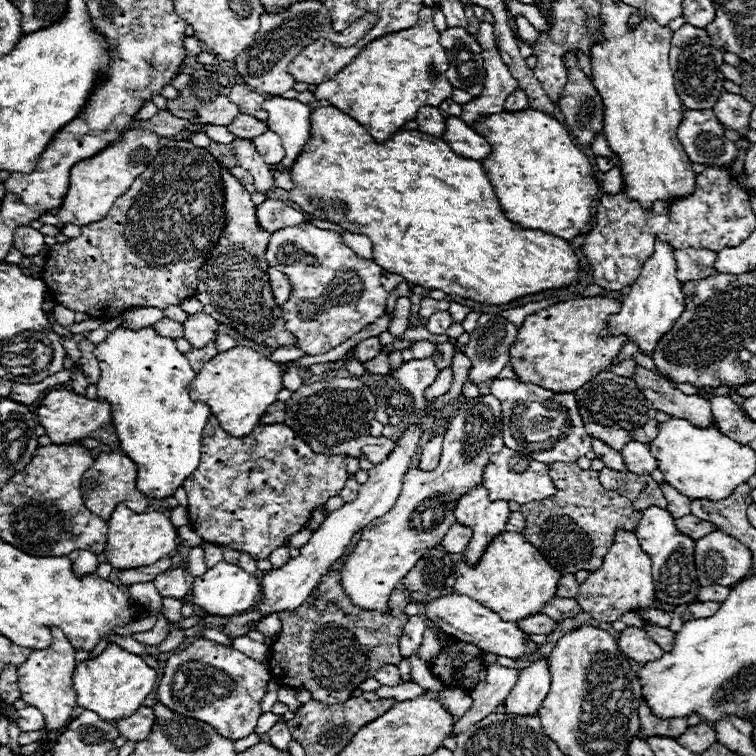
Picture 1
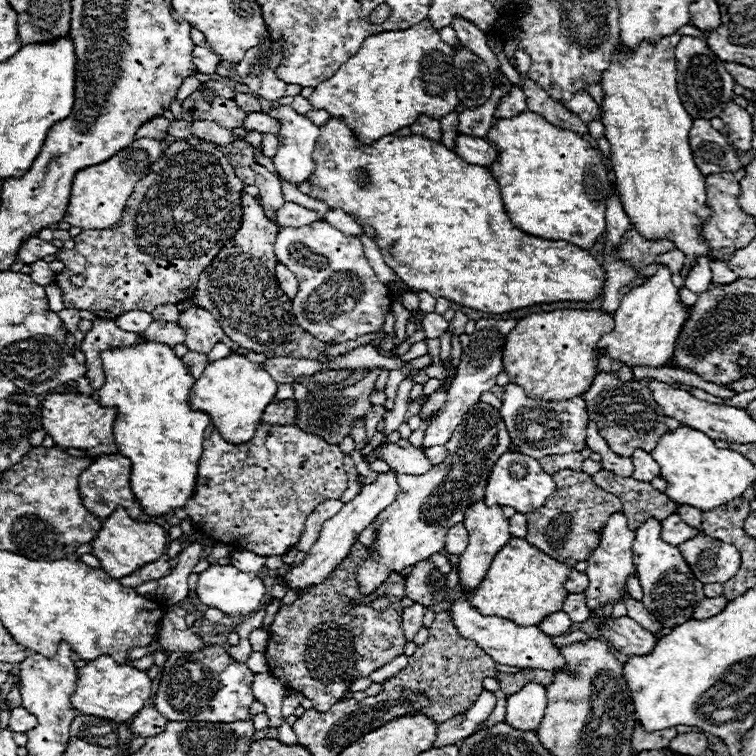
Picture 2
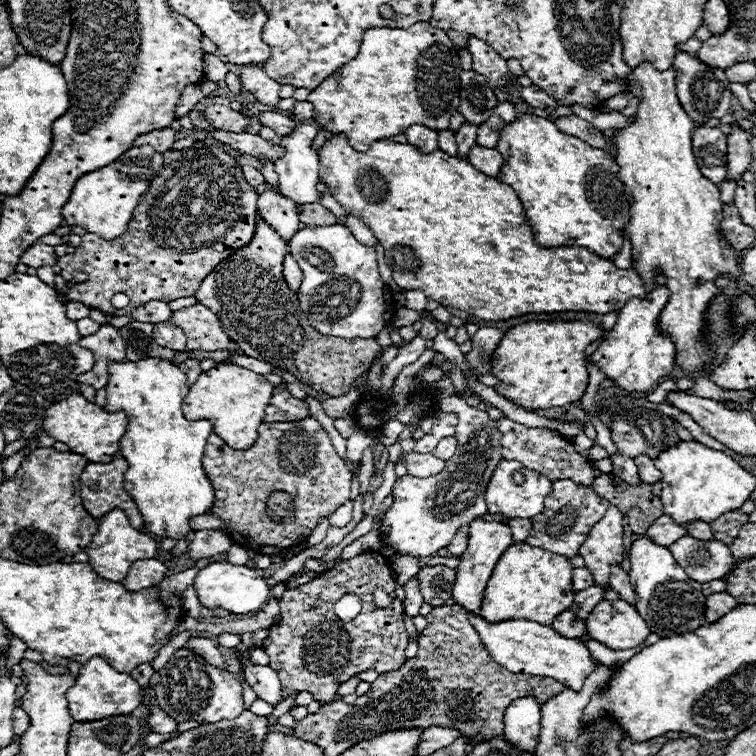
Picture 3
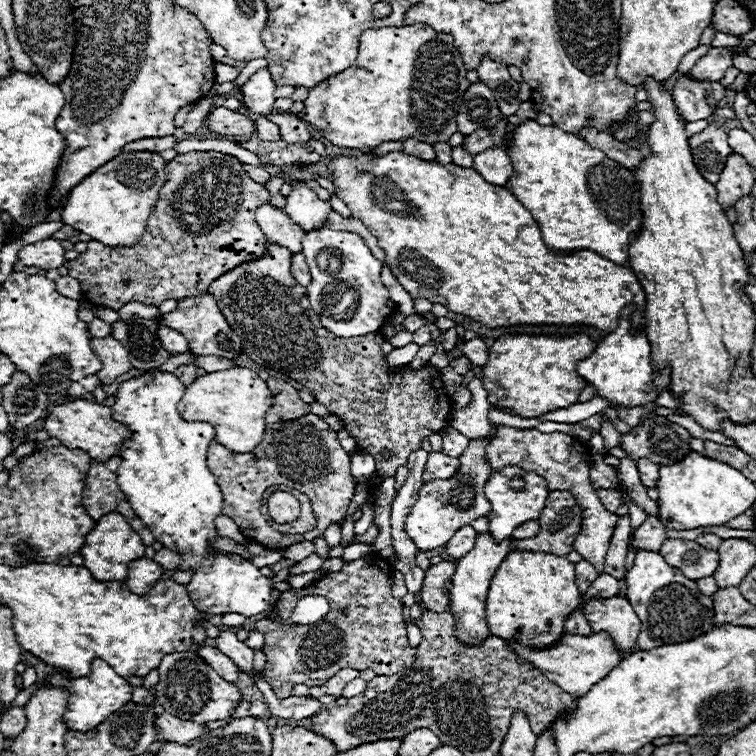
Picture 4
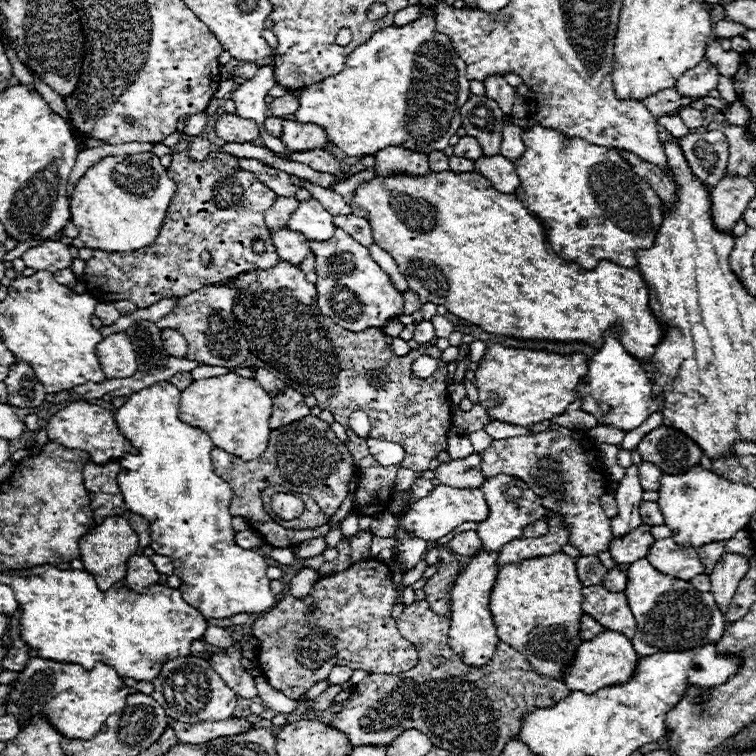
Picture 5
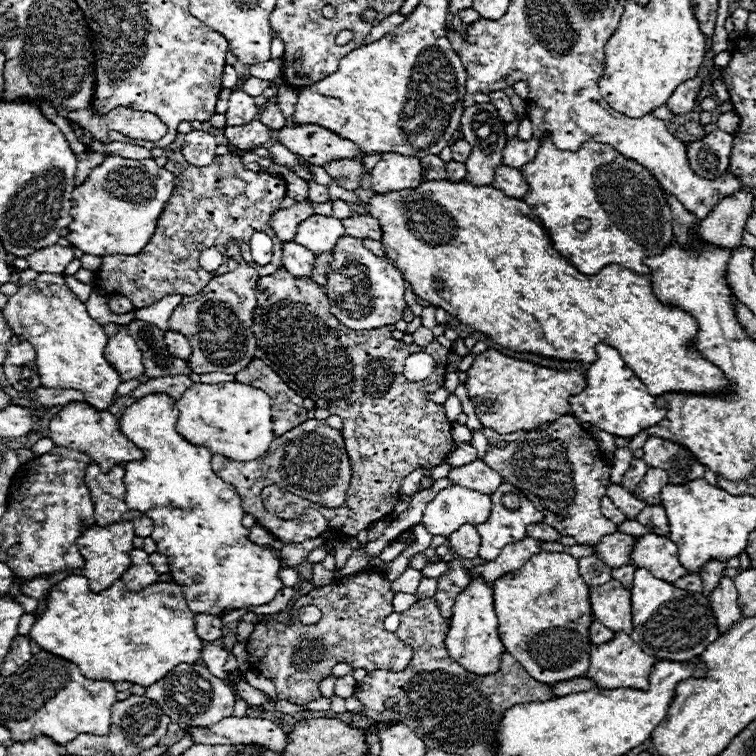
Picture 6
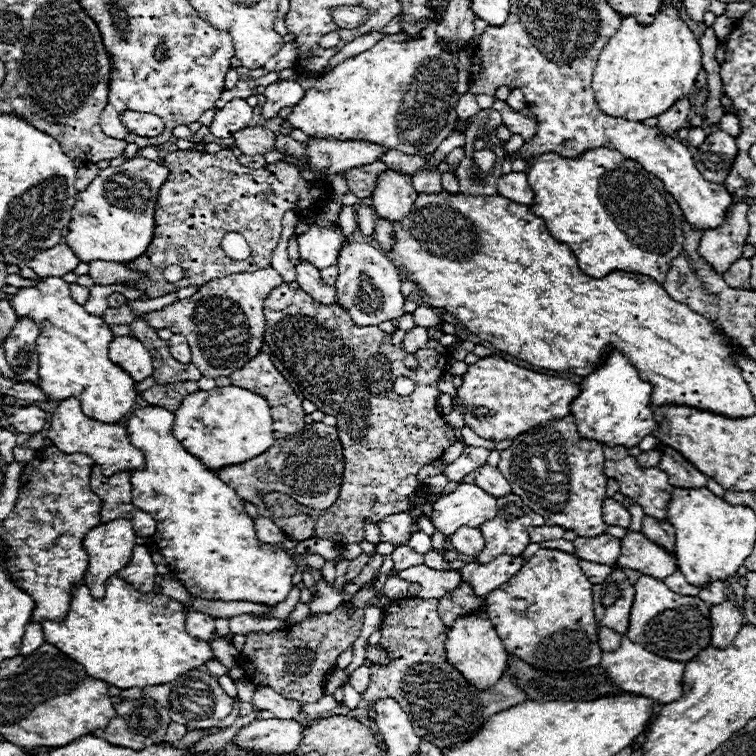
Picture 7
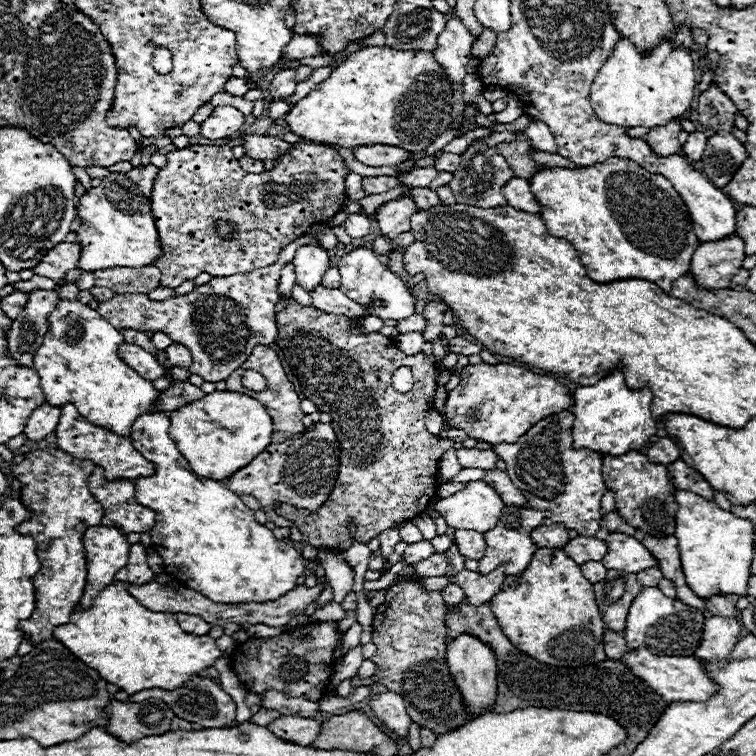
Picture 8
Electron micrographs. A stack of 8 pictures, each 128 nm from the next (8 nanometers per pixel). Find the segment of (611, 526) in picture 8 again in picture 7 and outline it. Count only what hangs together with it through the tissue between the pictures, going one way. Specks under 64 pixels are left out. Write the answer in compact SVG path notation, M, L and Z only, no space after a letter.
M606 498L606 506L602 506L602 514L608 526L620 526L620 528L630 526L630 512L612 498Z

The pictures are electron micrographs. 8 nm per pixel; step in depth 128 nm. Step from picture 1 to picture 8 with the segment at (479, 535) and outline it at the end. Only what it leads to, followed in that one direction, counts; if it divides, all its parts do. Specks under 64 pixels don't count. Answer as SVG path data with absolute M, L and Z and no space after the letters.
M458 636L446 648L448 648L446 650L446 664L450 668L450 676L452 676L454 684L458 686L458 690L464 698L466 710L470 714L480 714L482 710L494 706L494 702L496 702L496 684L498 684L496 682L498 670L496 670L494 652L474 636Z

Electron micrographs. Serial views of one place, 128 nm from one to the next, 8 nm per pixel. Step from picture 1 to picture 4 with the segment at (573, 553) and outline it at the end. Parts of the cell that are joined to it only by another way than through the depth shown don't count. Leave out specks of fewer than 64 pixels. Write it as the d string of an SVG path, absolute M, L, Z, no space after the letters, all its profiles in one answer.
M566 490L550 492L546 500L546 510L542 510L540 532L526 542L510 542L512 550L526 552L546 552L556 556L566 556L572 552L572 542L580 530L582 518L578 504Z

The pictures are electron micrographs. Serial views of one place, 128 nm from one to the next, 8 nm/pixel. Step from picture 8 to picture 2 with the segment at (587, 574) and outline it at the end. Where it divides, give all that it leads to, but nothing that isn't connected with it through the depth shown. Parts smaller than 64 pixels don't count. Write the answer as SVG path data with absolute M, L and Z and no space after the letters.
M572 570L570 578L566 580L566 590L568 590L570 594L576 594L578 590L586 590L586 586L588 586L588 576L586 576L586 572Z

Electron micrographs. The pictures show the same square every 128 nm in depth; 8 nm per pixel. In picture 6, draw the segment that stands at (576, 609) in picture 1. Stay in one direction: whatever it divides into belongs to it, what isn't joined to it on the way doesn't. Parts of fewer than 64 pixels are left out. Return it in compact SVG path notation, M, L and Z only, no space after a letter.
M620 566L620 568L612 568L614 578L618 578L618 582L622 582L626 588L630 588L630 586L632 586L634 572L636 572L636 568L634 568L634 566Z

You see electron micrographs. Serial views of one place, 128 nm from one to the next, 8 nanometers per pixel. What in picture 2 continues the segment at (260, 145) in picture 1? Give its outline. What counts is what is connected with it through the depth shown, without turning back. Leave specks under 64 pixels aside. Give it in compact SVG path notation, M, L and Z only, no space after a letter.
M266 134L264 140L262 140L262 152L268 158L272 158L276 154L276 150L278 150L278 138L276 138L276 134Z

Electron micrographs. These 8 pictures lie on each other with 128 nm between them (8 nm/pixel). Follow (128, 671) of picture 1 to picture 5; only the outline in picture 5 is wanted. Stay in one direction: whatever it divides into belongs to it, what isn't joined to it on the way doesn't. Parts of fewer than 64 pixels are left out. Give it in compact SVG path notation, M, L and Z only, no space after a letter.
M30 658L10 686L12 690L4 700L6 714L14 716L20 728L24 728L36 714L42 714L64 738L94 738L102 730L106 718L122 710L128 696L128 688L112 666L98 664L88 672L78 664L46 658Z

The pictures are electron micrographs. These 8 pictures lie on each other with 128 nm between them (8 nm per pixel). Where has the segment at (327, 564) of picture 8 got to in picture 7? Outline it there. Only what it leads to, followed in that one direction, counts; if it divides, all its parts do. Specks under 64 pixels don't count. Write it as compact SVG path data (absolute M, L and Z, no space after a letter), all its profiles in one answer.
M362 554L358 560L352 560L350 566L348 566L348 570L346 570L346 582L350 582L352 578L356 578L356 576L360 574L360 570L368 564L368 560L370 560L370 558L368 558L366 554Z

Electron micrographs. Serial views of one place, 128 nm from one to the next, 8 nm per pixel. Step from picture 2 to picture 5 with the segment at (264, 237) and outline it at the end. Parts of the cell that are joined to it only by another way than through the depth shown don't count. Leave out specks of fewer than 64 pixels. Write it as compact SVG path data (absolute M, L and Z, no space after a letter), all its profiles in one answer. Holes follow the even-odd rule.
M280 260L278 266L274 266L274 268L270 268L270 270L254 270L254 272L244 272L244 274L240 274L240 276L238 276L238 288L242 290L242 298L238 298L238 306L234 306L234 312L236 312L236 318L242 322L242 332L246 334L246 340L250 342L250 350L252 350L262 362L270 364L274 370L278 370L278 372L280 372L282 376L286 376L288 380L292 380L292 382L304 386L304 388L306 388L306 390L318 400L318 406L320 406L322 410L330 410L330 412L334 414L334 420L340 422L342 426L348 428L348 418L350 418L350 414L352 414L354 410L364 410L364 412L368 414L368 418L370 418L370 424L372 424L372 430L370 430L368 438L390 440L390 442L400 444L400 446L404 448L406 456L404 456L404 460L402 460L400 464L394 464L394 466L380 466L380 464L376 462L376 458L368 452L368 444L366 444L368 438L358 438L350 428L346 430L346 434L348 434L348 442L346 442L346 446L348 446L350 454L354 456L354 470L356 470L356 476L358 476L358 480L356 480L356 488L354 488L354 492L352 492L352 512L354 512L356 516L376 516L376 514L384 512L384 510L388 508L390 500L392 500L394 480L396 480L396 472L398 472L400 468L410 468L410 470L414 470L414 472L426 472L426 470L430 470L430 466L432 466L432 462L436 460L438 452L448 450L448 434L450 434L450 424L452 424L452 420L450 420L450 410L452 410L452 408L450 408L448 392L446 392L446 364L440 362L440 354L442 354L442 350L438 350L436 346L428 346L428 344L424 344L424 346L420 346L418 350L410 350L406 356L396 356L396 354L392 352L392 346L386 344L386 340L384 340L384 338L386 338L384 330L374 330L374 328L370 328L370 330L364 330L362 334L354 334L354 332L342 330L338 324L334 324L330 318L326 318L326 316L318 310L318 304L316 304L316 298L318 298L316 286L310 284L310 282L304 278L304 272L302 272L298 266L292 266L292 264L284 262L284 260ZM420 354L428 354L428 356L432 356L432 358L436 358L436 360L440 362L440 364L438 364L438 370L436 370L430 378L426 378L426 380L414 380L414 376L412 376L412 372L410 372L410 366L412 366L414 358L418 358Z

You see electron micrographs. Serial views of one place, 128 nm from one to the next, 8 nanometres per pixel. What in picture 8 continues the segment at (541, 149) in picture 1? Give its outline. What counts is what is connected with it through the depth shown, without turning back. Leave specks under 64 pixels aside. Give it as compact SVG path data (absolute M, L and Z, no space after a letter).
M608 158L580 170L544 168L530 180L530 186L532 194L542 202L542 218L550 234L566 238L578 250L578 258L582 266L586 266L588 278L598 284L644 278L668 294L672 282L688 272L692 254L700 246L682 196L662 174L652 174L632 160Z

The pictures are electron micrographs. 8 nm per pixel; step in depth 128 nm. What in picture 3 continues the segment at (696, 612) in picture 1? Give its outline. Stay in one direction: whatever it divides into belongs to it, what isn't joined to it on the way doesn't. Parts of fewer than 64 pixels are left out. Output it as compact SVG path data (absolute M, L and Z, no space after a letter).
M718 592L718 594L710 594L706 598L706 620L708 622L716 622L718 618L722 618L724 614L728 614L730 610L734 610L738 606L738 600L726 592Z

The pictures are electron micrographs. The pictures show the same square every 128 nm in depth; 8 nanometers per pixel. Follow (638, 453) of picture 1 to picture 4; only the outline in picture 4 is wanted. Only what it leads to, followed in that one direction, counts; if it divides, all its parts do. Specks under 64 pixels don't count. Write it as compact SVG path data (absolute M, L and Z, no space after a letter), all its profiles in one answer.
M640 458L636 460L636 466L640 470L640 480L646 488L654 488L658 482L658 466L654 462L650 462L648 458Z

